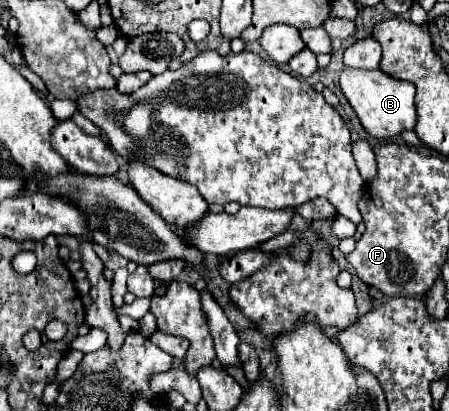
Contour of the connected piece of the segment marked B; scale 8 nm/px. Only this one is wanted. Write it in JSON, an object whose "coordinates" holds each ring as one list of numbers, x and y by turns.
{"coordinates":[[346,67,340,75,340,87,348,97,350,105,354,107,358,119,362,121,364,129,376,139,390,139,400,135,404,129,414,129,416,123,416,107,414,107,414,93,416,87,410,81,400,81,384,73,382,69,364,71]]}

